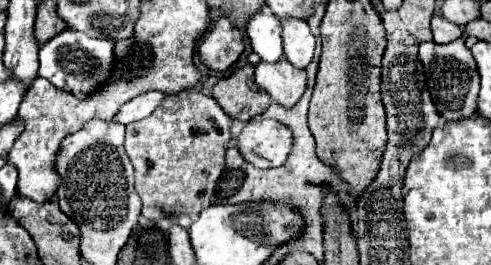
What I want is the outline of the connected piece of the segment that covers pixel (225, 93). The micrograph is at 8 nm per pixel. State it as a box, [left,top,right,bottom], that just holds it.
[213,64,269,120]

